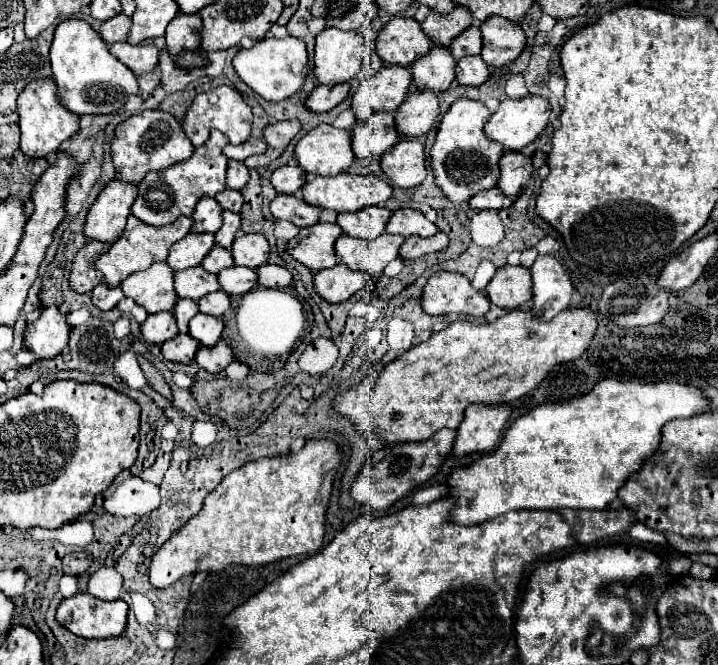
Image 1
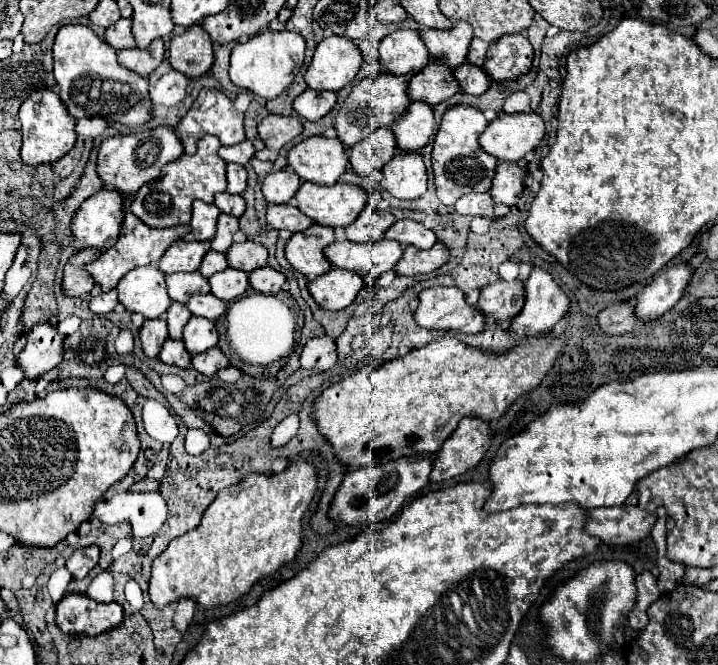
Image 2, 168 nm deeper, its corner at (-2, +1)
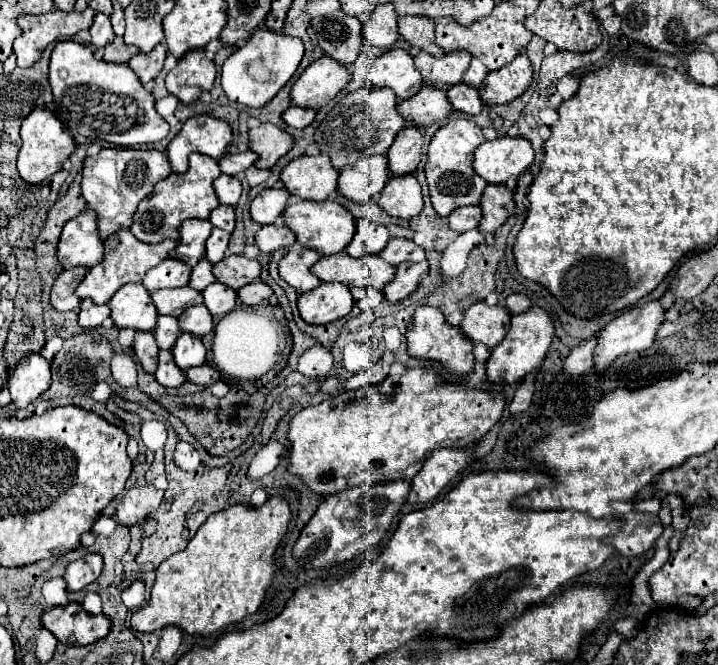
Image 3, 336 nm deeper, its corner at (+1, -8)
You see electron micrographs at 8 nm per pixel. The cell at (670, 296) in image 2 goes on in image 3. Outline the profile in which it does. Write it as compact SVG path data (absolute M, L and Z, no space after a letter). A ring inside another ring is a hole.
M651 300L645 304L637 304L627 308L623 314L613 318L601 332L599 332L599 344L595 348L595 370L603 372L615 358L627 354L627 352L641 352L655 344L655 336L659 326L665 322L665 308L661 306L661 300Z

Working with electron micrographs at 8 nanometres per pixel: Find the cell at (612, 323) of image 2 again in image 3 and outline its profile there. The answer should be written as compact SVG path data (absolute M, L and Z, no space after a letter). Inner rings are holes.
M597 336L585 340L581 346L573 348L565 358L565 372L567 374L585 374L593 370L593 352L597 346Z

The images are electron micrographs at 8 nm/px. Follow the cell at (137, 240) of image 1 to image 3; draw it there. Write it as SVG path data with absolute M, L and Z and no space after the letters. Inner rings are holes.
M121 228L119 232L111 234L105 240L105 258L103 258L103 262L99 262L97 266L87 270L81 286L77 286L77 296L79 298L91 298L97 304L107 304L111 300L111 296L123 284L141 282L145 272L149 268L155 268L159 262L163 262L175 246L177 246L175 240L163 240L159 244L145 244L145 242L137 240L129 228Z

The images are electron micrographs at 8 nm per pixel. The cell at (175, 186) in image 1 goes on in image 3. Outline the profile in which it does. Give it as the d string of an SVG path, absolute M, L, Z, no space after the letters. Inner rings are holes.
M191 154L189 156L189 170L185 174L169 174L165 180L161 180L155 186L155 192L147 198L143 198L137 206L131 232L137 240L143 240L147 244L157 244L165 238L179 240L179 228L181 222L187 218L209 218L211 210L219 206L219 198L213 190L213 180L221 174L217 162L213 158L207 158L203 154Z

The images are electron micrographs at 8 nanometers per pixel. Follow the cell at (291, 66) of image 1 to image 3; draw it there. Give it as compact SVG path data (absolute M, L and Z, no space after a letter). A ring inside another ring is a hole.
M265 28L253 32L249 42L233 52L221 68L221 86L229 100L249 108L265 106L293 76L303 58L303 42L293 36L277 34Z

